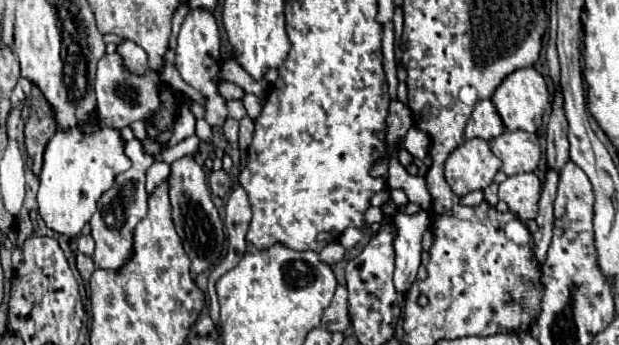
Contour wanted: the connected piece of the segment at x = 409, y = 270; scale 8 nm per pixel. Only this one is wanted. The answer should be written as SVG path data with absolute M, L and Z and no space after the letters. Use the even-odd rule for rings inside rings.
M397 211L391 217L391 223L395 225L395 289L397 293L407 293L411 283L415 281L417 269L421 265L421 237L431 225L431 213L419 211L415 215L407 215L403 211Z

